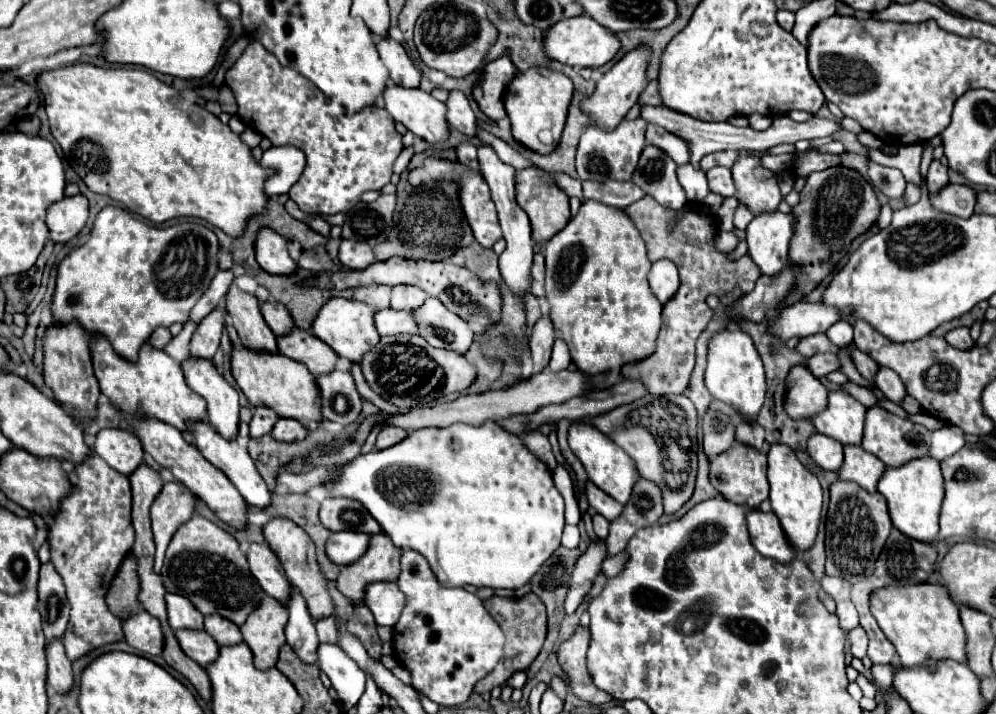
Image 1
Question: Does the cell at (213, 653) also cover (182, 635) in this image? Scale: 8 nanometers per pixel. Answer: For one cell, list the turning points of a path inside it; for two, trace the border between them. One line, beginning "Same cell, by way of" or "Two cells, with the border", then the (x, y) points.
Same cell, by way of (198, 646)

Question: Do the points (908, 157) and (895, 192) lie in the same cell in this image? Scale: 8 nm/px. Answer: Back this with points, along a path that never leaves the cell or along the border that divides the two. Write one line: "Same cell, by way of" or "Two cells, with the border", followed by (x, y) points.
Two cells, with the border (870, 161), (876, 162), (880, 165), (898, 168), (904, 174), (905, 180), (906, 182), (908, 182), (908, 184)

